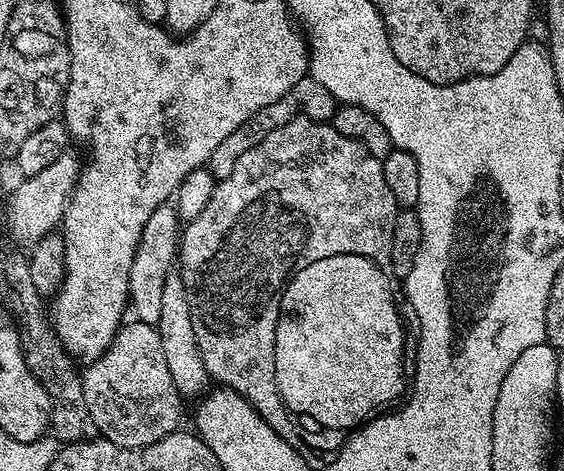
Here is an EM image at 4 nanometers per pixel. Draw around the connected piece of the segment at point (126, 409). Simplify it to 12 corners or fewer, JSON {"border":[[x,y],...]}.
{"border":[[125,322],[83,368],[92,426],[154,445],[181,426],[160,332]]}

